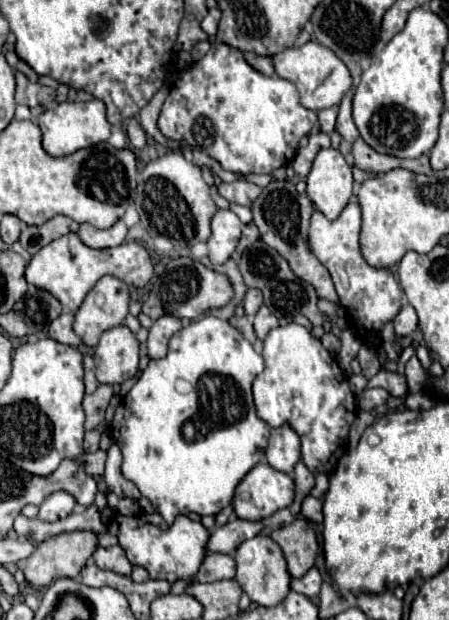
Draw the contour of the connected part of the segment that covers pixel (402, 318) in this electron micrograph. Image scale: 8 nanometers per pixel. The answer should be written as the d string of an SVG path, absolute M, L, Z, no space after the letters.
M405 303L401 307L401 311L397 313L397 317L393 319L393 325L395 325L397 335L413 333L417 329L417 313L415 313L415 309L409 303Z

